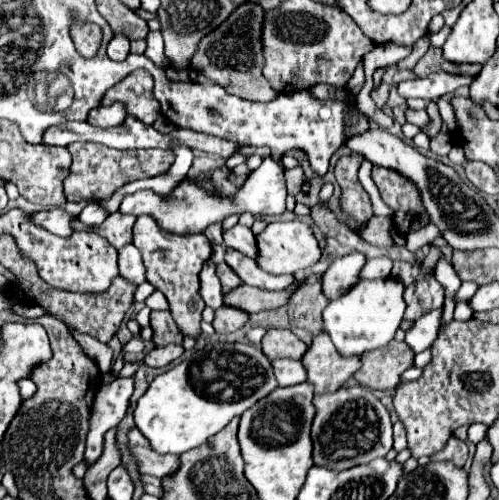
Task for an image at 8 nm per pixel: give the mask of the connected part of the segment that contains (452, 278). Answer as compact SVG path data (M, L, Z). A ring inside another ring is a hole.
M443 256L437 261L434 276L445 289L443 315L441 320L441 326L443 326L453 319L455 308L454 296L460 288L462 281L459 279L451 263L449 263Z

